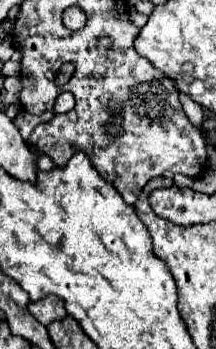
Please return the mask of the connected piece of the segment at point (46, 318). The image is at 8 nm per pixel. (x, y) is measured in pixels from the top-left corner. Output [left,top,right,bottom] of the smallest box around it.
[29,296,67,326]

